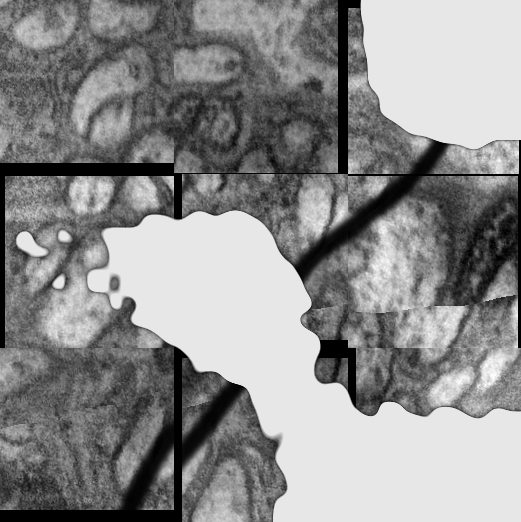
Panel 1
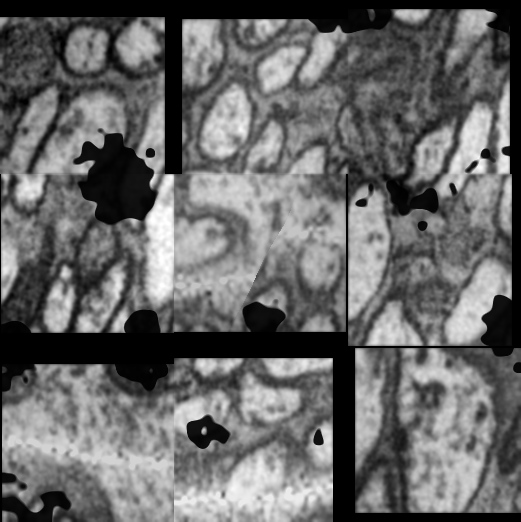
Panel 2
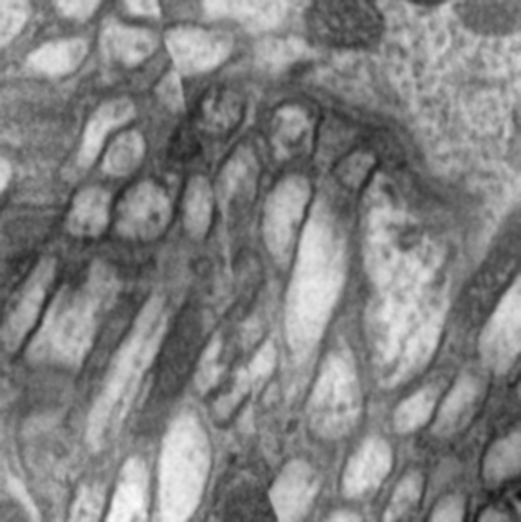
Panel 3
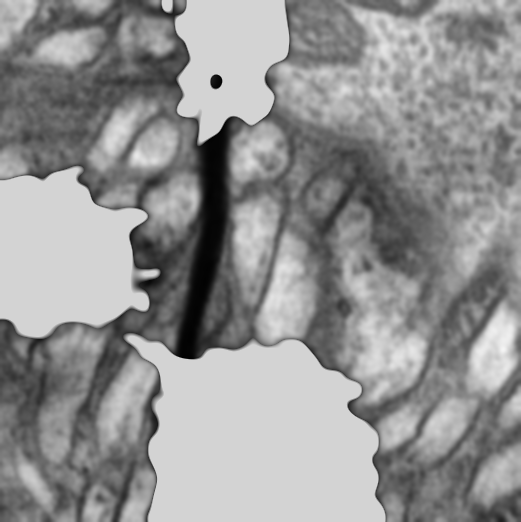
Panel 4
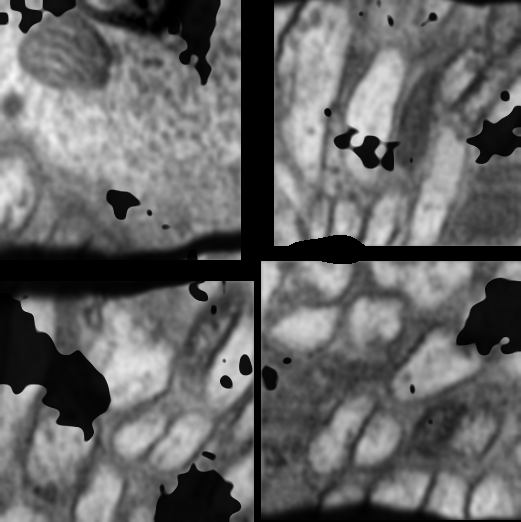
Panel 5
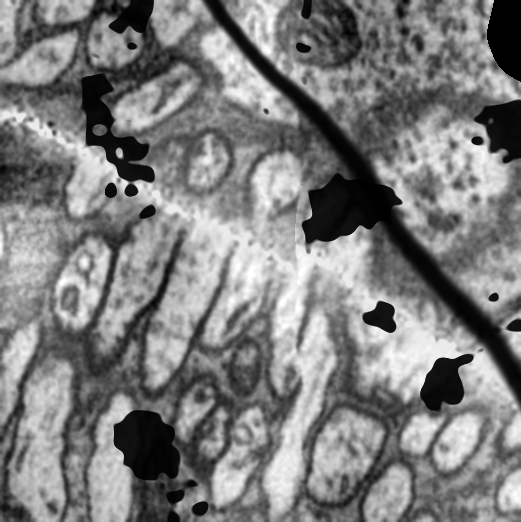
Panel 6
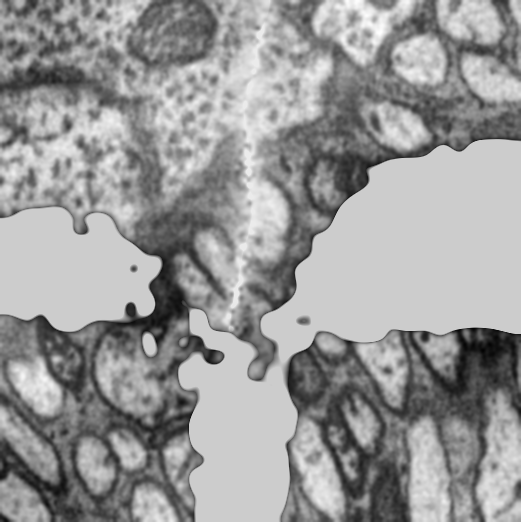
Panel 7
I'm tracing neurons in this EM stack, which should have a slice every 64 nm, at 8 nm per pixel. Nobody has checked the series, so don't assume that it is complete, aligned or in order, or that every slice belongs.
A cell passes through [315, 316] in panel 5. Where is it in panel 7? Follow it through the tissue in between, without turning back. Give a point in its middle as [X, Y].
[490, 79]

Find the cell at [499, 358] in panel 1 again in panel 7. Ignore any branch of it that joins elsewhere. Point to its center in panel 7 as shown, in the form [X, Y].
[97, 469]

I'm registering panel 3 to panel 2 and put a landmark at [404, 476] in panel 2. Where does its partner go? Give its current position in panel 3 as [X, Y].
[374, 316]

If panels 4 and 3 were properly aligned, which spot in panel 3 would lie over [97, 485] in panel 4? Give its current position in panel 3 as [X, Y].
[80, 499]

